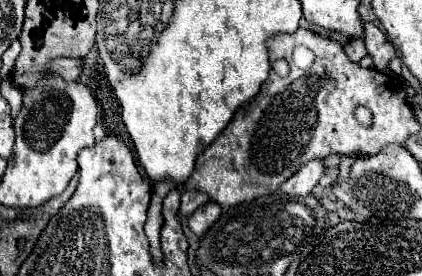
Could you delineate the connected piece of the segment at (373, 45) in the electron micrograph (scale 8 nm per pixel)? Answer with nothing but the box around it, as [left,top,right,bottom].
[363,22,397,72]

